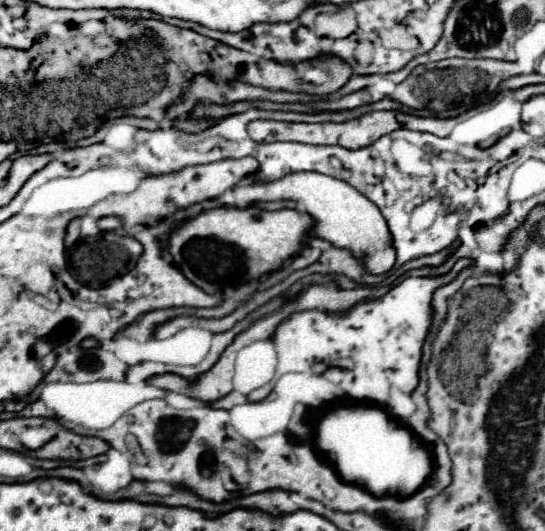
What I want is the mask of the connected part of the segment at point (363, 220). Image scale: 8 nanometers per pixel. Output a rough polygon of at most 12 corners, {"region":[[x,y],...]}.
{"region":[[317,171],[241,181],[235,205],[297,201],[315,235],[371,275],[395,265],[387,221],[349,183]]}

